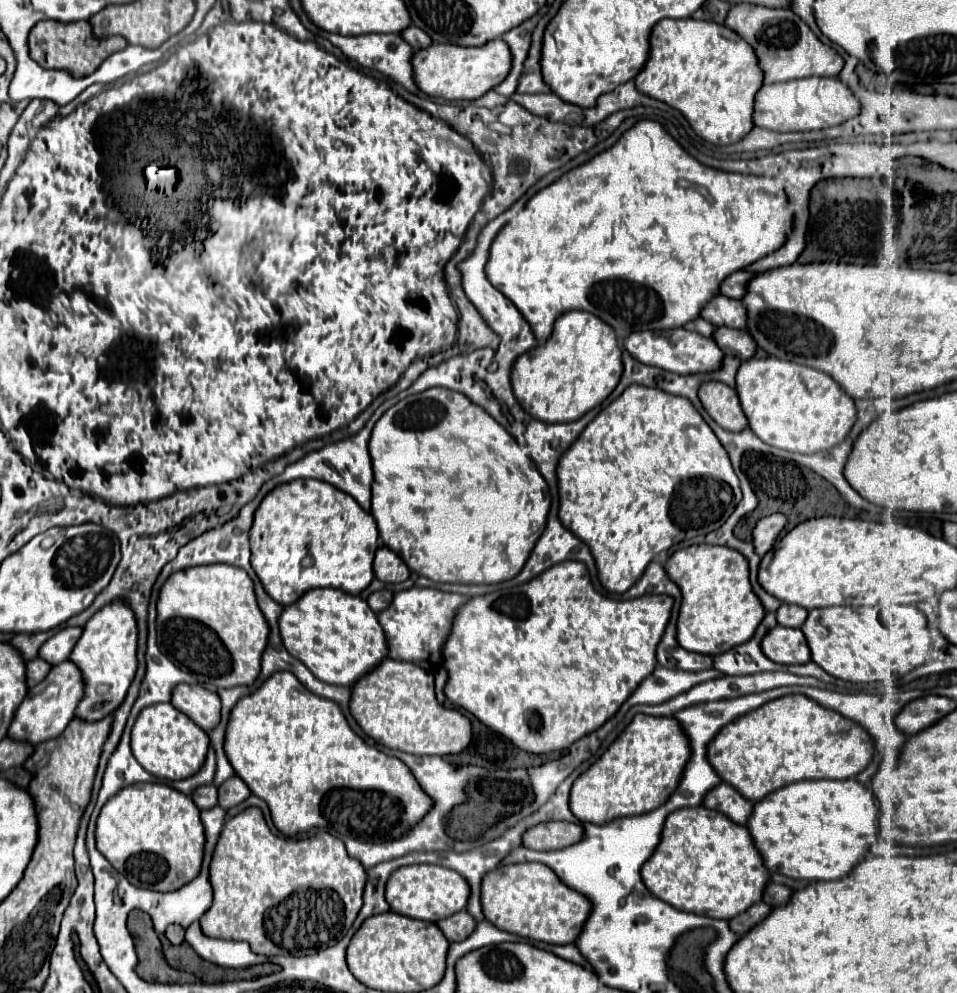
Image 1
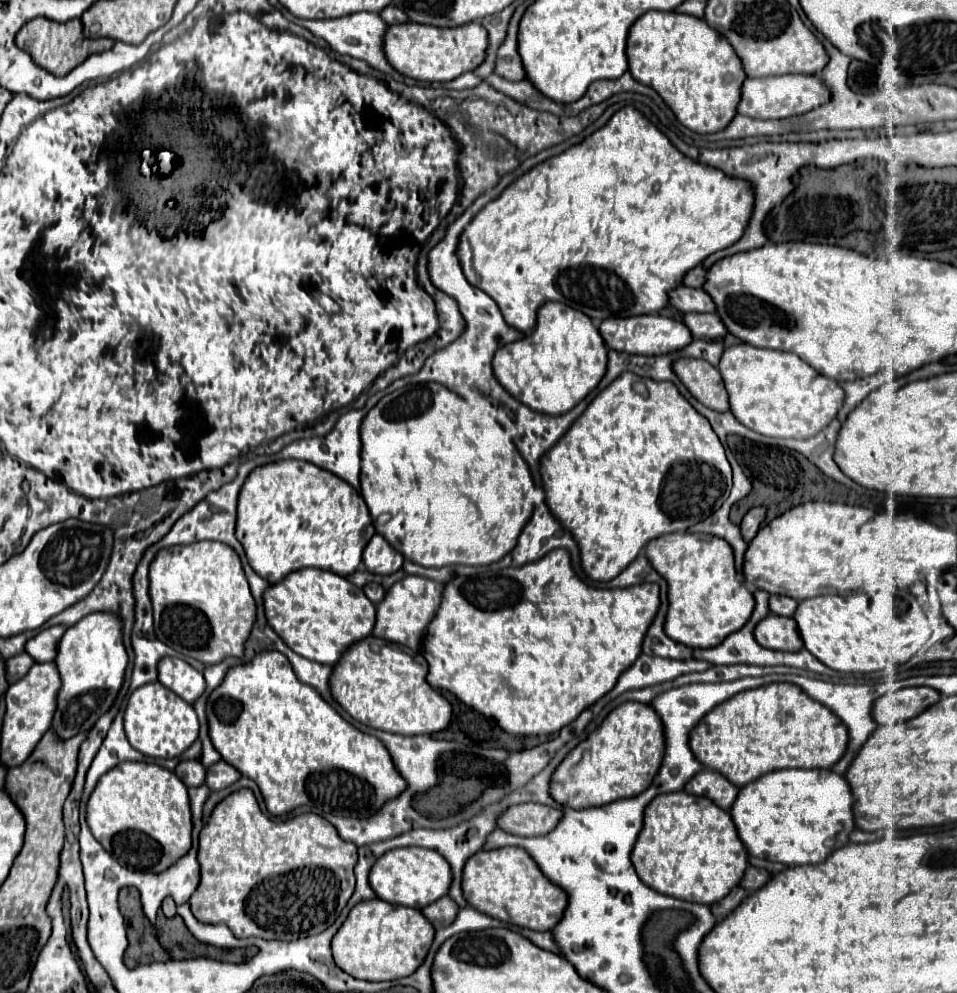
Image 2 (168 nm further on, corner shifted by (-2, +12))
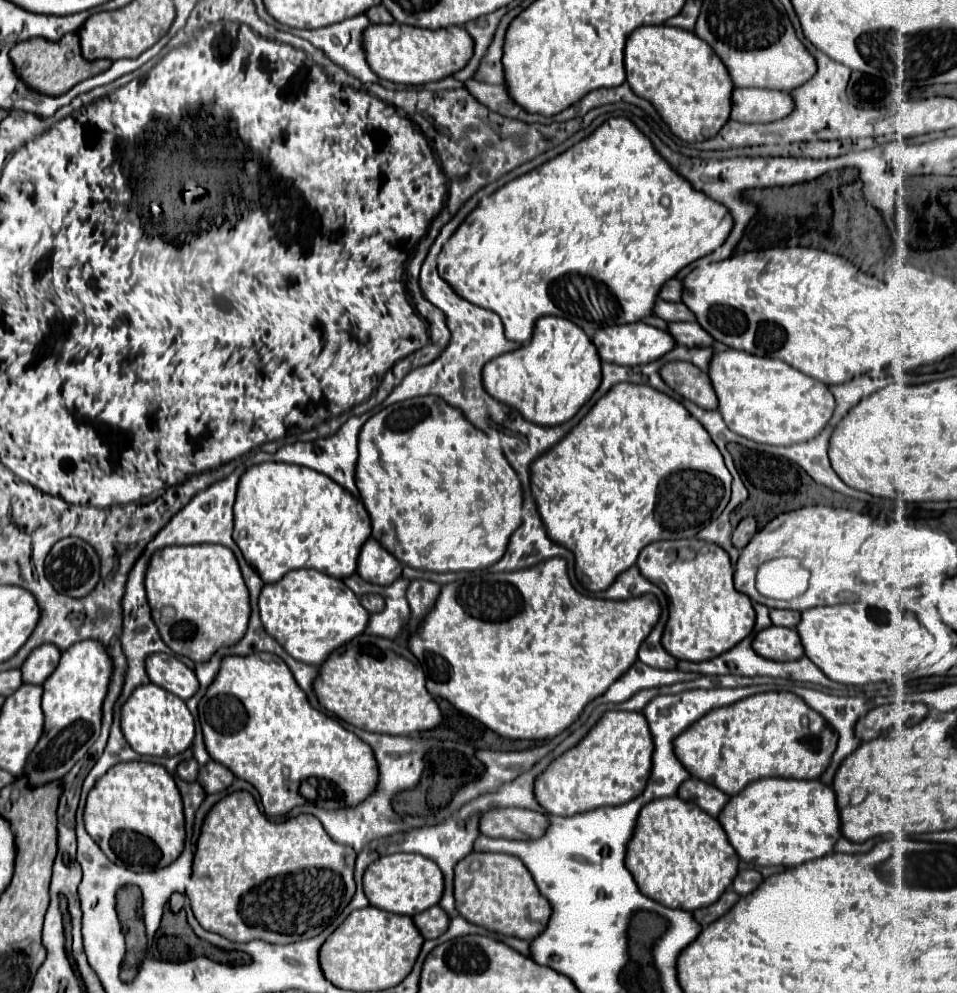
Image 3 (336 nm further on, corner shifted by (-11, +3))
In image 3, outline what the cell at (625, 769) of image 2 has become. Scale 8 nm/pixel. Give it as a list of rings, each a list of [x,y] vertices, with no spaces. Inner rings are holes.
[[[607,711],[601,721],[585,735],[585,739],[555,759],[547,771],[537,779],[535,795],[537,801],[551,815],[577,815],[585,811],[593,811],[607,805],[623,805],[641,795],[647,787],[651,769],[653,769],[653,737],[649,731],[649,723],[643,713],[629,711]]]

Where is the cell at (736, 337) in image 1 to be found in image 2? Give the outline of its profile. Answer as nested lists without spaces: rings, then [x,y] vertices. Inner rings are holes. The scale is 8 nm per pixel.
[[[687,313],[682,322],[688,326],[694,338],[710,338],[710,340],[722,340],[728,332],[724,330],[724,324],[714,313]]]

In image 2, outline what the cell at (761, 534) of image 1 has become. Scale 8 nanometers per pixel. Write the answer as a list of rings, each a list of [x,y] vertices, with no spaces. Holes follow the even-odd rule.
[[[760,506],[748,510],[748,514],[746,514],[746,516],[742,518],[742,522],[740,522],[740,534],[742,534],[744,542],[750,542],[750,540],[756,536],[756,530],[760,528],[764,516],[766,516],[766,510],[760,508]]]

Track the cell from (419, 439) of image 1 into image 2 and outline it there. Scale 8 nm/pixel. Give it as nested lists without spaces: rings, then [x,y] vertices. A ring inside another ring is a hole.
[[[420,382],[420,384],[406,384],[400,390],[394,390],[380,398],[380,402],[364,416],[362,426],[360,426],[360,440],[362,440],[362,450],[360,450],[360,492],[364,502],[368,504],[372,524],[380,536],[388,540],[392,548],[396,548],[406,560],[420,564],[420,566],[432,566],[432,568],[442,568],[450,564],[466,564],[466,566],[482,566],[482,564],[492,564],[504,558],[508,550],[512,550],[516,542],[516,534],[524,528],[524,522],[530,520],[532,510],[534,510],[534,482],[528,470],[528,464],[520,458],[516,446],[512,446],[512,438],[504,432],[504,428],[492,418],[492,416],[482,416],[476,414],[474,408],[460,398],[458,394],[446,390],[444,386],[436,382]]]

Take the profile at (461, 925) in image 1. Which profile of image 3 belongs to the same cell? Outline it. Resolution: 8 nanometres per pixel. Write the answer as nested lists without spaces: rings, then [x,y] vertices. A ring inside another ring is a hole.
[[[439,905],[431,907],[429,911],[417,913],[413,917],[413,921],[415,921],[415,925],[419,927],[419,931],[421,931],[421,935],[425,939],[437,939],[437,937],[441,937],[449,929],[449,923],[451,923],[449,915]]]

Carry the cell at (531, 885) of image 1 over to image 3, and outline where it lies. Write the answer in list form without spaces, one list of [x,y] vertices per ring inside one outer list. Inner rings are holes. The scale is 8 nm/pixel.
[[[473,853],[455,867],[455,905],[467,921],[489,931],[533,941],[551,919],[551,903],[539,893],[519,857],[505,853]]]

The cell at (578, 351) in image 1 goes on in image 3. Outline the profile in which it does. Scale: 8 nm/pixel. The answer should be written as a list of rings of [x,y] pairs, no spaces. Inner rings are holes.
[[[541,317],[533,339],[517,351],[491,359],[483,369],[483,385],[491,397],[517,409],[537,425],[561,425],[569,421],[601,385],[601,357],[593,341],[569,319]]]

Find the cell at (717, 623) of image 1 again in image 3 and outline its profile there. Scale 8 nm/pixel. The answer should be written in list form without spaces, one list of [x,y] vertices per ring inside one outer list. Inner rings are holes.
[[[699,539],[655,541],[641,551],[637,567],[641,569],[641,575],[645,575],[651,583],[657,583],[657,587],[661,587],[669,599],[669,621],[665,625],[661,643],[673,657],[683,657],[687,661],[707,661],[729,651],[753,631],[755,609],[751,605],[751,599],[733,587],[731,559],[719,545]]]

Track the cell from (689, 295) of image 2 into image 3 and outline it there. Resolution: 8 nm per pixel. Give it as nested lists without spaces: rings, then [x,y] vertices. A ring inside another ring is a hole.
[[[659,299],[657,305],[655,305],[655,309],[653,309],[653,313],[655,313],[657,317],[669,321],[669,323],[676,321],[695,321],[695,315],[689,313],[689,307],[685,307],[683,301],[679,301],[679,303],[671,303],[671,301],[663,301],[663,299]]]

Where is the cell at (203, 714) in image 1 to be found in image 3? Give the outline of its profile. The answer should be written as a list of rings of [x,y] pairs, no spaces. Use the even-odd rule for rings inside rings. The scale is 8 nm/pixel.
[[[165,653],[149,655],[147,673],[151,683],[181,697],[183,701],[191,699],[199,691],[195,671],[191,671],[185,663],[181,663],[173,655],[165,655]]]

